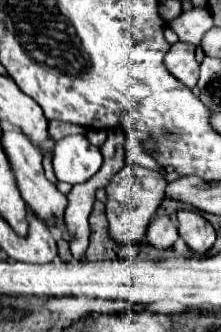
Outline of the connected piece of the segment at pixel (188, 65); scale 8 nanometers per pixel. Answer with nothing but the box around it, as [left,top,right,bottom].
[164,42,198,88]

